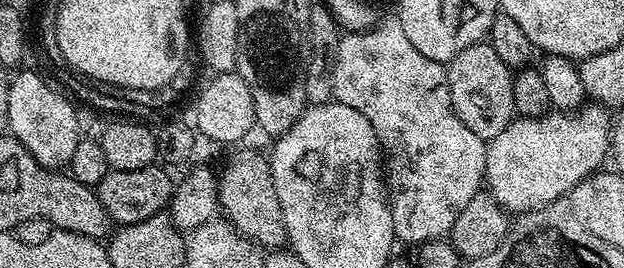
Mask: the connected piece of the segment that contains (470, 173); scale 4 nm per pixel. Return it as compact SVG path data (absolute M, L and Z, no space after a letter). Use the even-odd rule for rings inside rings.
M393 16L386 22L378 21L370 29L340 35L331 67L331 81L333 98L367 116L371 128L375 128L377 141L381 143L387 159L387 197L394 239L398 243L420 244L433 238L445 238L455 224L455 216L459 216L459 212L463 212L482 189L487 145L486 139L475 136L475 132L459 120L451 104L448 69L423 56L423 52L407 40L400 17Z

